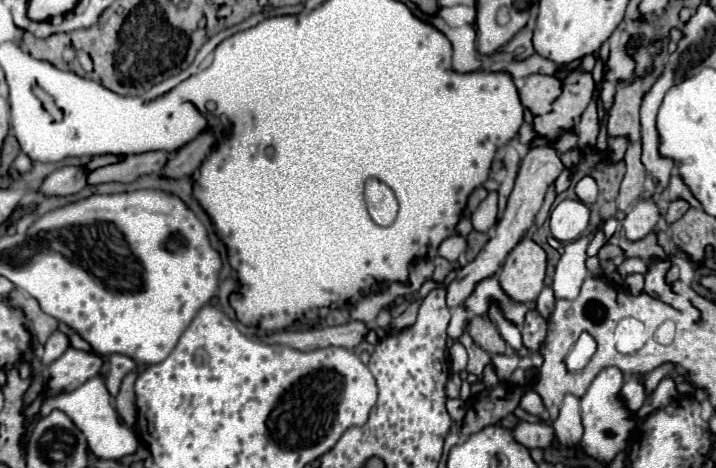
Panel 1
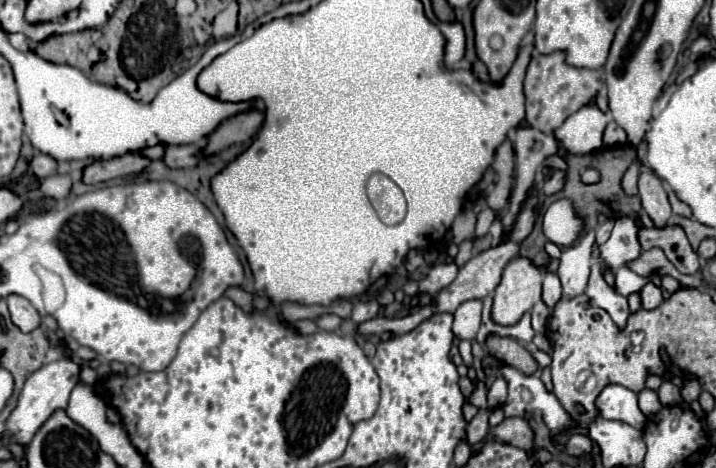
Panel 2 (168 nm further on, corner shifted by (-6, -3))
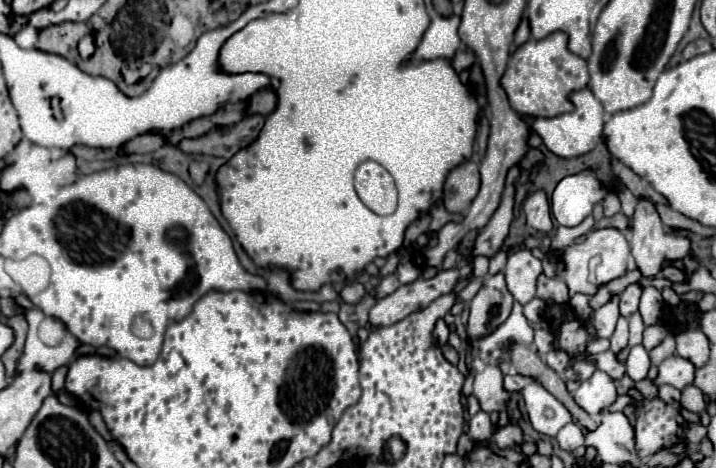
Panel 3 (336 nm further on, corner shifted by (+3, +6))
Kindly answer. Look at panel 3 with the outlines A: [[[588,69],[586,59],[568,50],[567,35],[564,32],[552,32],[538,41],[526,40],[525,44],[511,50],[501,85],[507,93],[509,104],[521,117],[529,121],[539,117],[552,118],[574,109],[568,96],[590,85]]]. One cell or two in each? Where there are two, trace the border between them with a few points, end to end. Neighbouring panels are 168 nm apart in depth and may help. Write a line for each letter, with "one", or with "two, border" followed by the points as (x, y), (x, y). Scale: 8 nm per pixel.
A: one

